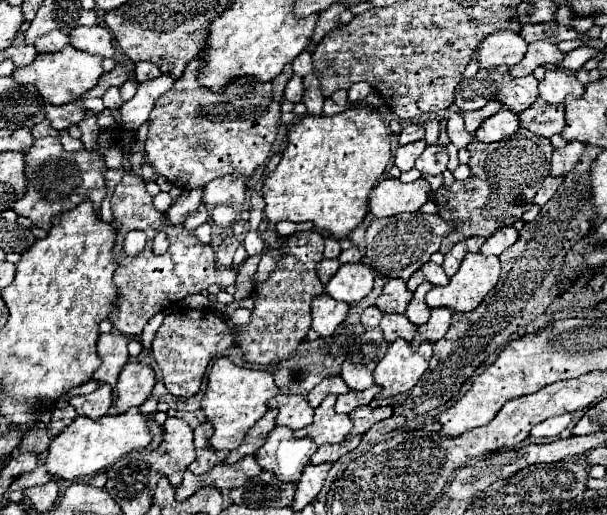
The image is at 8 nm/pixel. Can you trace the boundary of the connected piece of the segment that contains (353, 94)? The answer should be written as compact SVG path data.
M358 82L354 84L350 90L348 90L348 100L354 104L354 102L360 102L362 98L366 98L368 94L372 92L372 86L368 82Z

